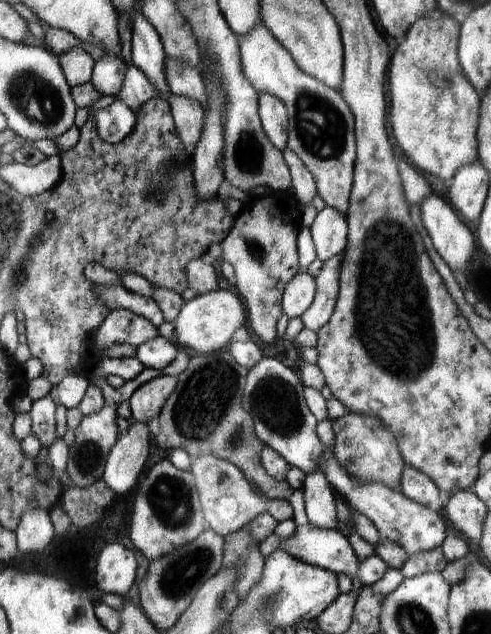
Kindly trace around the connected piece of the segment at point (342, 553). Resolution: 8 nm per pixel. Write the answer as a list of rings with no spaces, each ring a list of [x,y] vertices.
[[[301,487],[292,492],[288,503],[293,511],[292,519],[295,521],[295,526],[297,526],[295,535],[289,541],[286,540],[286,535],[282,536],[280,534],[268,536],[266,540],[262,540],[258,547],[264,558],[270,556],[278,548],[284,548],[296,560],[331,571],[337,576],[345,575],[351,580],[359,579],[361,584],[365,586],[375,583],[389,568],[376,554],[367,557],[365,561],[360,563],[351,547],[351,543],[348,541],[349,537],[342,535],[339,530],[325,530],[309,526],[305,512],[305,494]]]

